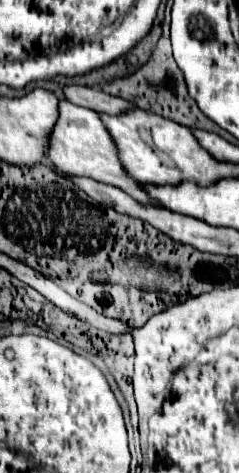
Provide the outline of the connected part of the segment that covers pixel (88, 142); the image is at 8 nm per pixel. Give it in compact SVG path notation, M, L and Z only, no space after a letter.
M60 99L58 101L58 121L54 125L54 131L50 131L50 133L52 135L48 135L46 153L48 153L50 163L56 165L60 171L64 171L68 175L82 175L82 177L90 177L90 179L96 179L102 183L116 185L140 203L158 205L144 193L140 183L122 169L118 155L116 155L116 147L114 147L106 127L102 125L102 121L98 119L98 115L94 111L90 111L86 107L78 107L66 99Z

